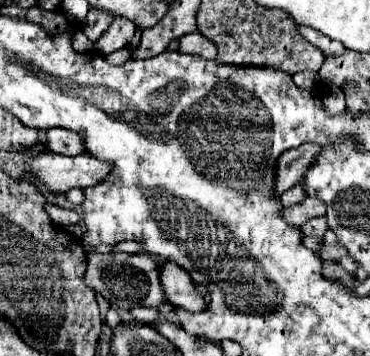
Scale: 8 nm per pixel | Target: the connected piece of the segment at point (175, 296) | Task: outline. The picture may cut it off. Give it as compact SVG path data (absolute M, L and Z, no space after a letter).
M175 262L161 264L161 282L165 296L173 306L181 306L189 312L203 312L207 308L205 298L197 292L189 274Z

